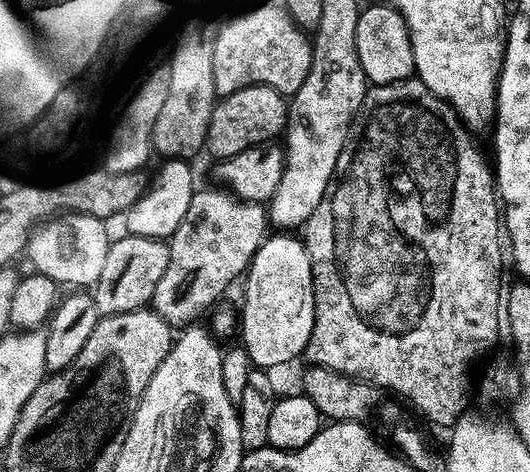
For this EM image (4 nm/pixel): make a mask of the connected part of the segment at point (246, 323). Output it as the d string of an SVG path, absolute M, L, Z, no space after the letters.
M271 234L264 240L257 254L251 259L251 267L245 273L247 289L243 292L243 316L241 312L242 345L247 349L252 365L259 370L272 370L304 355L315 325L315 278L306 243L295 234Z

